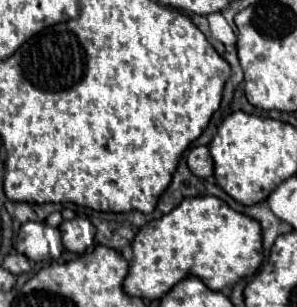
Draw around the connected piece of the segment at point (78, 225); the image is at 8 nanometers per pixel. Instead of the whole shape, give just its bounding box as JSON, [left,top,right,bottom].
[61,218,95,254]

